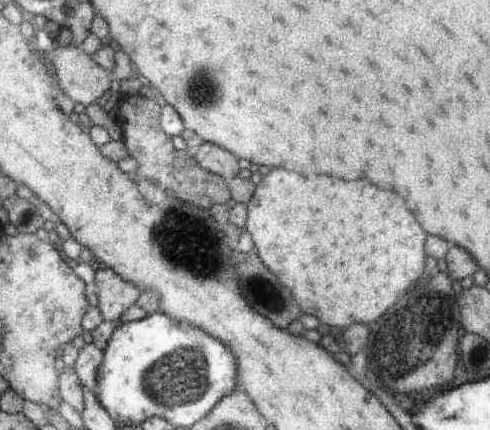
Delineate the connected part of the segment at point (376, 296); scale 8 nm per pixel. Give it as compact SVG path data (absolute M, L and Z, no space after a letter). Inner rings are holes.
M282 168L270 170L266 176L262 176L262 182L255 185L255 191L247 204L245 227L252 236L254 251L260 260L282 286L292 290L296 302L302 306L302 312L316 316L321 324L331 327L358 330L362 324L376 322L394 302L404 296L406 288L410 290L427 278L424 272L428 272L428 232L406 210L404 198L400 194L384 190L366 180L348 182L330 176L302 178ZM318 206L324 206L324 214L320 214Z

